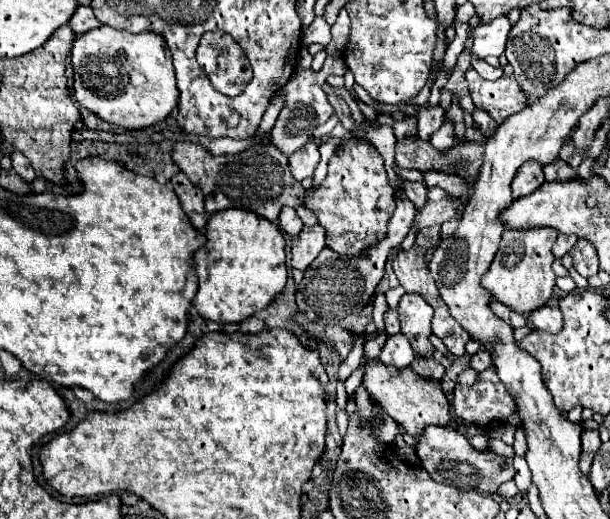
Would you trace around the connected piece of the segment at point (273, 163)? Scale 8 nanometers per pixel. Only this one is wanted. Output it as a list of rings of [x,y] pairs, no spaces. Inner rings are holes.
[[[178,140],[172,152],[174,162],[180,170],[198,186],[206,196],[206,212],[214,214],[226,208],[242,208],[252,210],[266,220],[276,220],[282,206],[298,206],[304,200],[304,188],[298,180],[294,180],[288,164],[288,156],[284,156],[272,144],[254,146],[240,154],[222,154],[212,156],[200,144]]]

